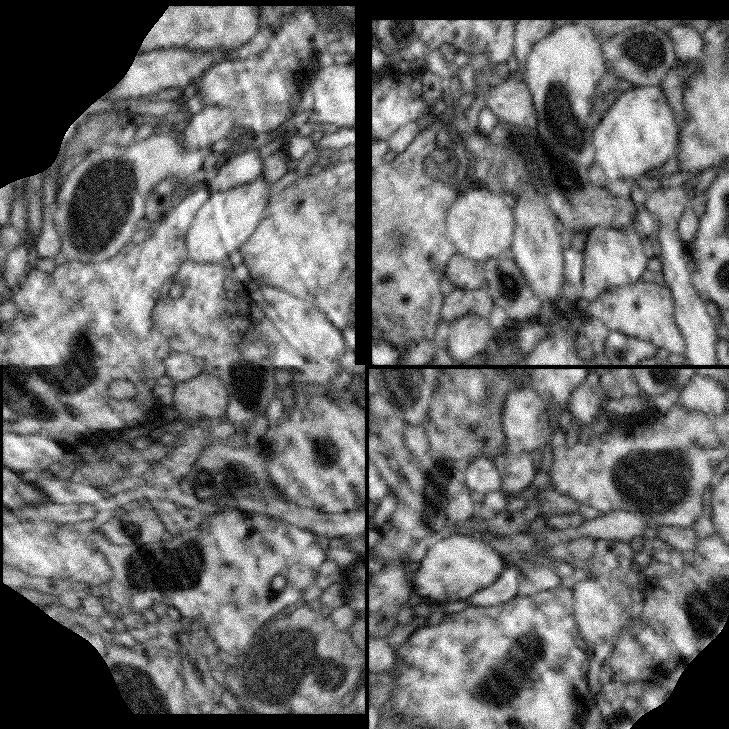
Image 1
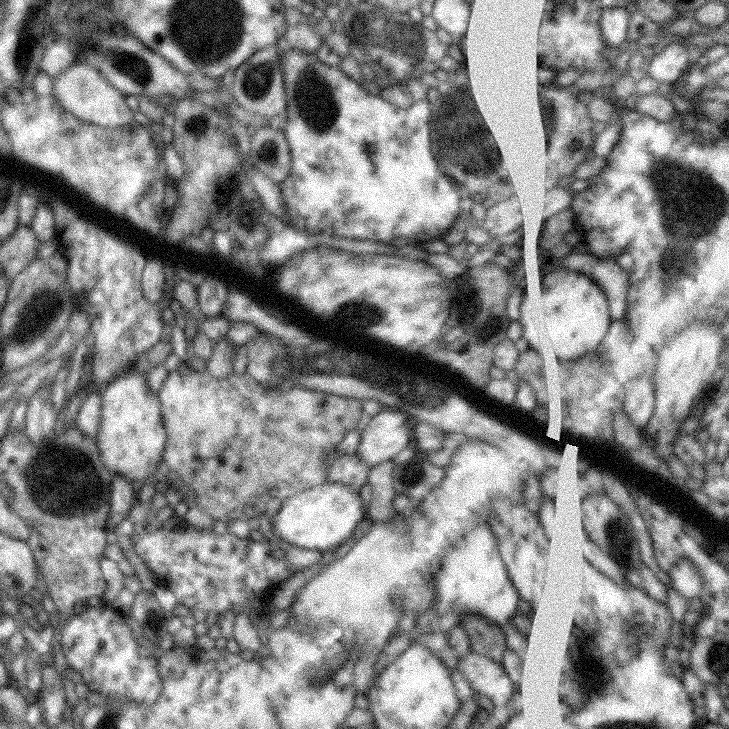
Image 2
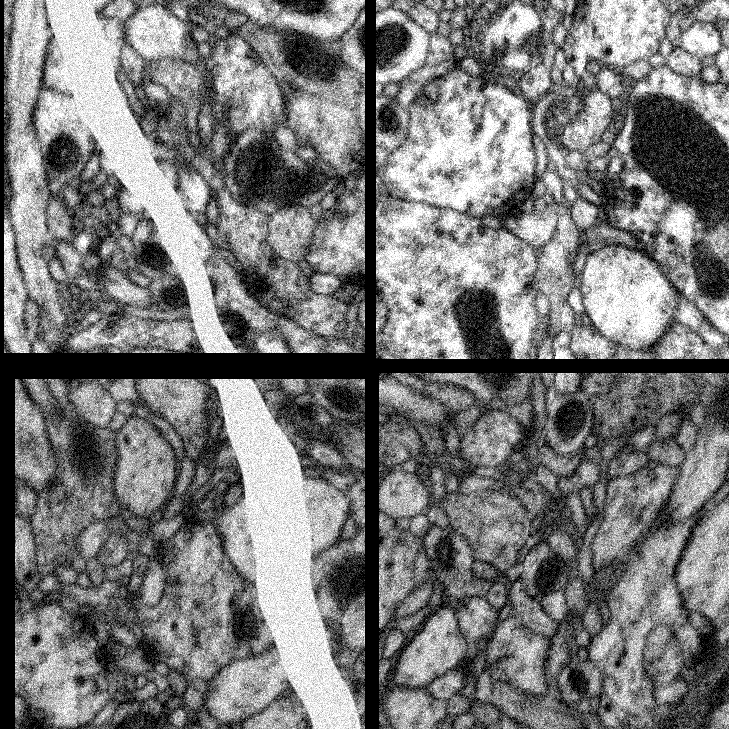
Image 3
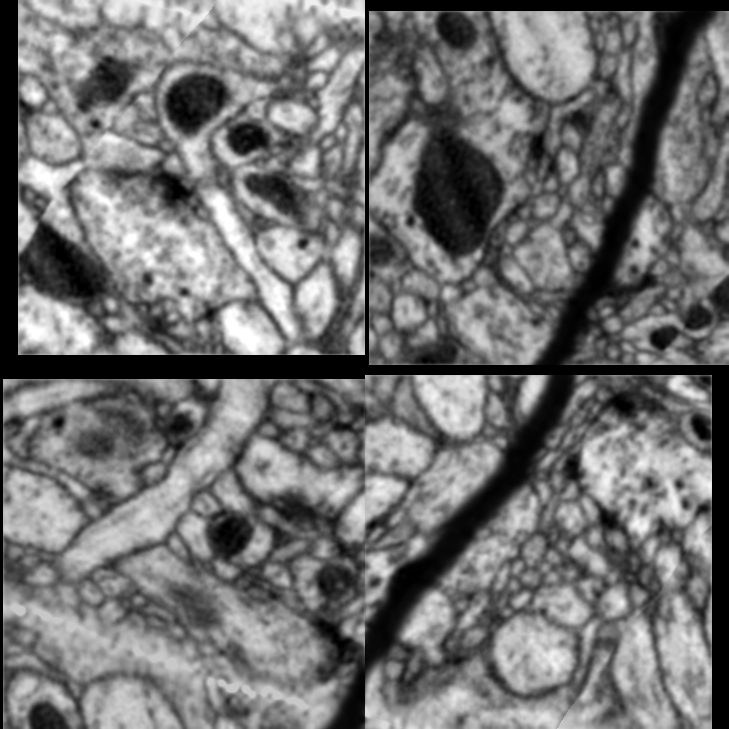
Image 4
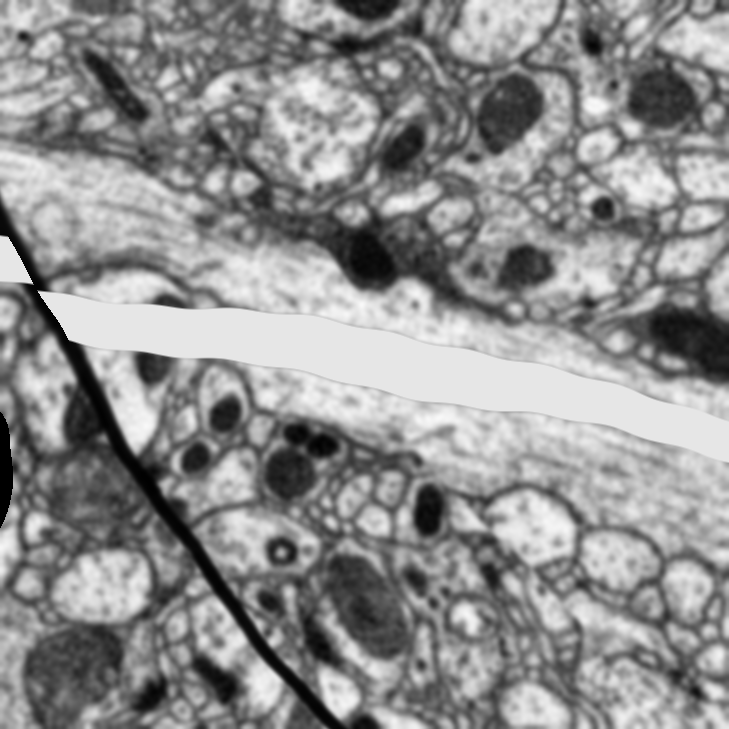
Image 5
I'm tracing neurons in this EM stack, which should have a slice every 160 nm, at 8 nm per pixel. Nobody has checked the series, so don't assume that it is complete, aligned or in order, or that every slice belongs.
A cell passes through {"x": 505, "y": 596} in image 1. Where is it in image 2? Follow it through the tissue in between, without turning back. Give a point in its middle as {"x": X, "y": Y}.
{"x": 612, "y": 277}

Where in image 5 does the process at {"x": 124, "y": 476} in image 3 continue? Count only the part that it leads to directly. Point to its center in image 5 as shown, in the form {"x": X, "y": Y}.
{"x": 616, "y": 561}

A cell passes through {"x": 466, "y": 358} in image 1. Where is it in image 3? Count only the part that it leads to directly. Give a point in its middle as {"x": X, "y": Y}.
{"x": 403, "y": 496}

